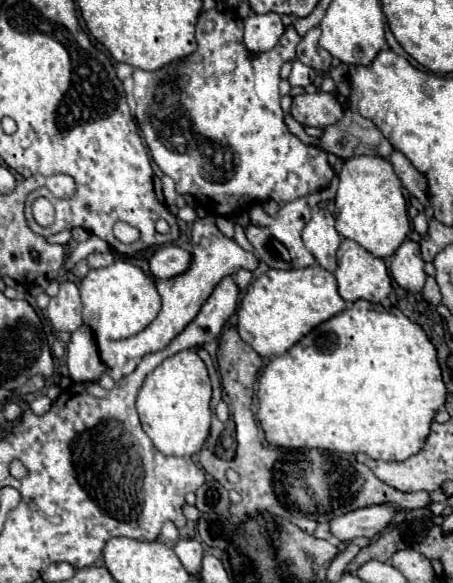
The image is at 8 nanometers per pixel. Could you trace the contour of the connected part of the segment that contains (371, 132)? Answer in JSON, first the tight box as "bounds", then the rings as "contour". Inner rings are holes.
{"bounds":[320,109,392,159],"contour":[[[346,109],[344,117],[336,125],[328,125],[320,139],[320,147],[326,153],[348,159],[354,155],[378,155],[388,159],[392,153],[390,141],[380,133],[380,129],[360,113]],[[382,143],[382,155],[376,151]]]}

